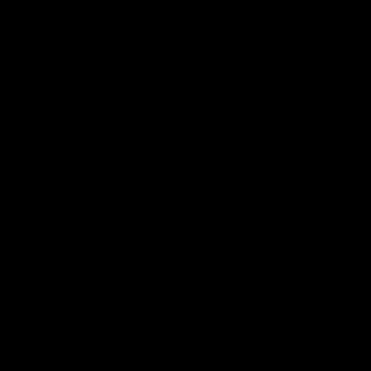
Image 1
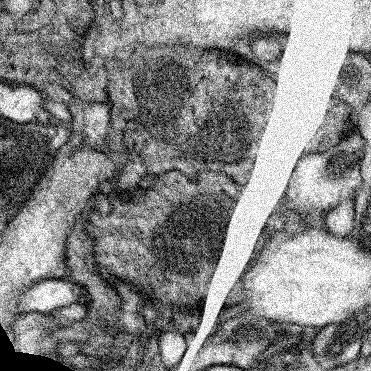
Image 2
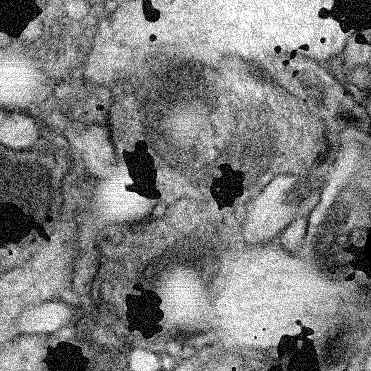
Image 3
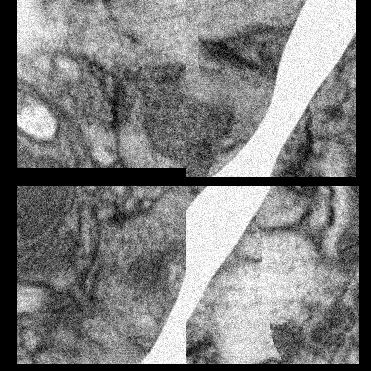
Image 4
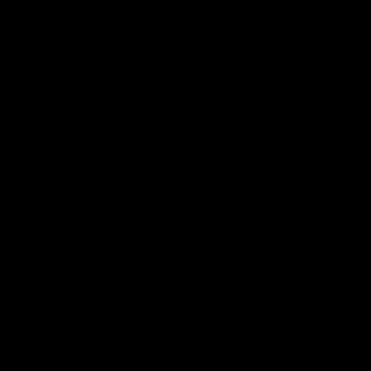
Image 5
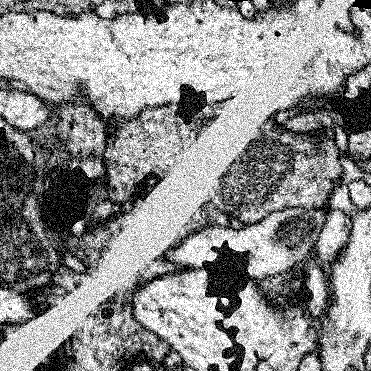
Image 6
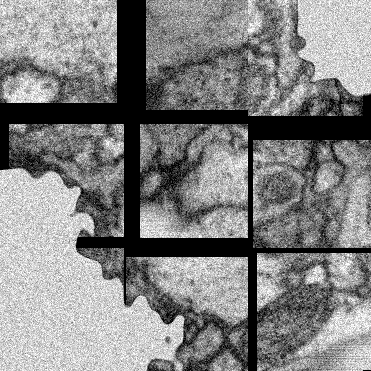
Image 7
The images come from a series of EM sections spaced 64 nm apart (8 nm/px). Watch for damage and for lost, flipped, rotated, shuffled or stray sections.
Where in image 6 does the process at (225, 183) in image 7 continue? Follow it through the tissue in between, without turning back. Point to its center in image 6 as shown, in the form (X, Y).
(279, 243)

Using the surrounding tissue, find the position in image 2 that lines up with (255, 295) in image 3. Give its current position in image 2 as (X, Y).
(286, 271)

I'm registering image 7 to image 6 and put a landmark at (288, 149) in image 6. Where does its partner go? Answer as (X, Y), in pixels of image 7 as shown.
(263, 72)

